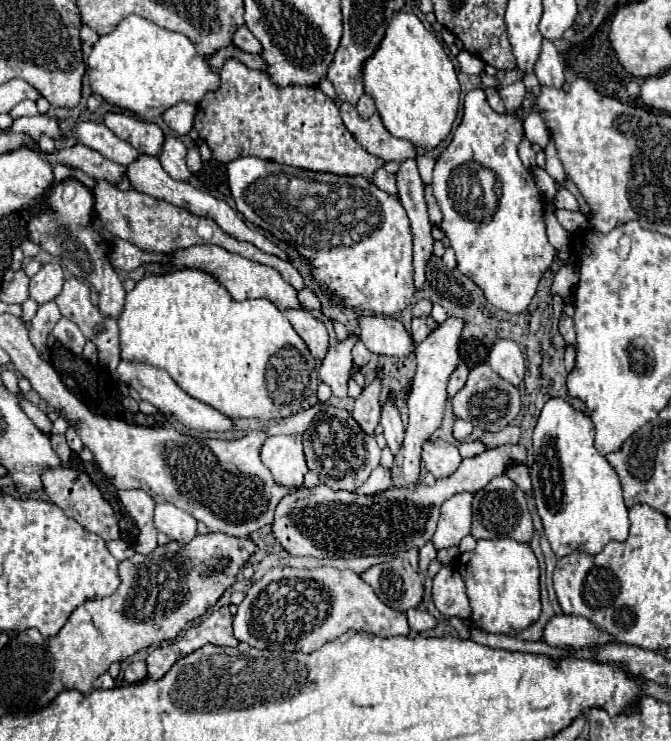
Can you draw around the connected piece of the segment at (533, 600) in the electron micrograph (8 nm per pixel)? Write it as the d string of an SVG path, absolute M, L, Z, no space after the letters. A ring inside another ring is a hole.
M512 538L478 540L472 552L460 554L458 572L464 578L472 608L472 620L492 634L516 634L540 618L540 582L538 560L528 544Z

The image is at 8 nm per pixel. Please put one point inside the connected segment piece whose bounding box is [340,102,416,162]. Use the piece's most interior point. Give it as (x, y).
(371, 133)

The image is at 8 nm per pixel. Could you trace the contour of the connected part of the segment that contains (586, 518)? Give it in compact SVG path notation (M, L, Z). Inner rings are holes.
M550 398L544 404L532 432L532 446L534 464L530 468L530 474L534 484L534 500L554 554L558 558L568 556L576 550L584 550L586 554L598 554L610 540L624 542L630 528L628 508L622 500L622 488L616 470L608 464L606 456L602 456L594 448L594 422L590 420L590 416L570 406L566 398Z

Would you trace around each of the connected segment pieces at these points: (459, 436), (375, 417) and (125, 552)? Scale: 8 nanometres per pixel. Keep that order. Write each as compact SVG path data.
M456 419L453 426L453 436L456 440L462 441L468 437L473 430L473 425L465 420Z
M378 368L374 380L356 398L356 406L352 412L352 418L360 424L360 428L366 434L374 434L374 428L378 426L380 420L380 402L378 402L380 390L382 390L382 382L380 382L380 368Z
M112 540L112 542L108 542L108 550L112 552L112 556L114 556L118 562L128 560L128 558L132 558L135 554L134 549L126 544L124 540Z

